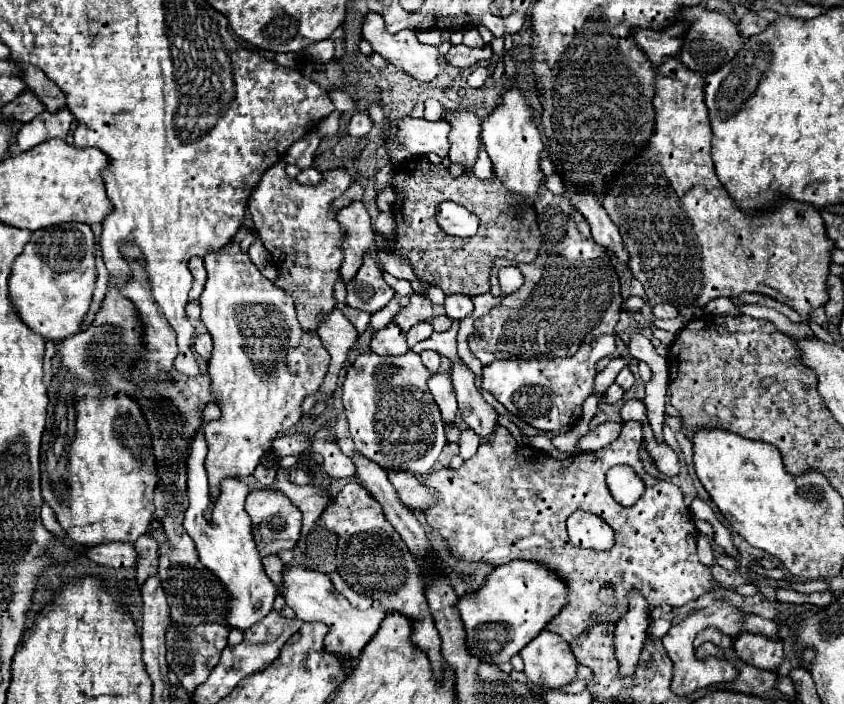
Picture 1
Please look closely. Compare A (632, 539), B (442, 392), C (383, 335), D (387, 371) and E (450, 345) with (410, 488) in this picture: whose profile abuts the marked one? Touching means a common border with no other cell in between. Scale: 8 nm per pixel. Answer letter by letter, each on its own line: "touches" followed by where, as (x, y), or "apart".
A: touches (432, 491)
B: apart
C: apart
D: touches (404, 470)
E: apart

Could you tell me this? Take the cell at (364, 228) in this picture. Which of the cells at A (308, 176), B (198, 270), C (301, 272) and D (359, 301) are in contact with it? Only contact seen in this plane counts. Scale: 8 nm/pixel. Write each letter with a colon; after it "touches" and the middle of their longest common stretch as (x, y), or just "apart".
A: apart
B: apart
C: touches (342, 244)
D: touches (358, 268)

